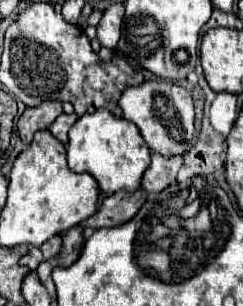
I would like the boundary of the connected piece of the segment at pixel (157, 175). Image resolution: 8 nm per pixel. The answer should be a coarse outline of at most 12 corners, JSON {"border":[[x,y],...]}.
{"border":[[151,153],[141,189],[161,193],[175,181],[183,155]]}

